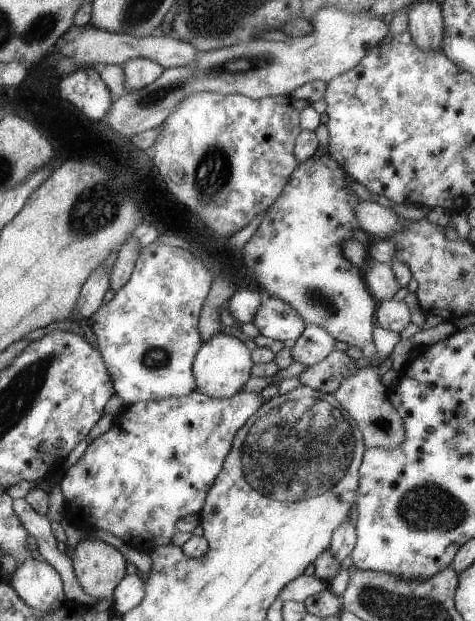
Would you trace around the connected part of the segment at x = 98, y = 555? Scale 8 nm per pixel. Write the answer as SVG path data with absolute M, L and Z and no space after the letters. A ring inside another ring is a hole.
M88 539L78 543L69 557L73 574L85 594L98 601L111 599L113 589L125 574L127 561L123 555L110 544Z

